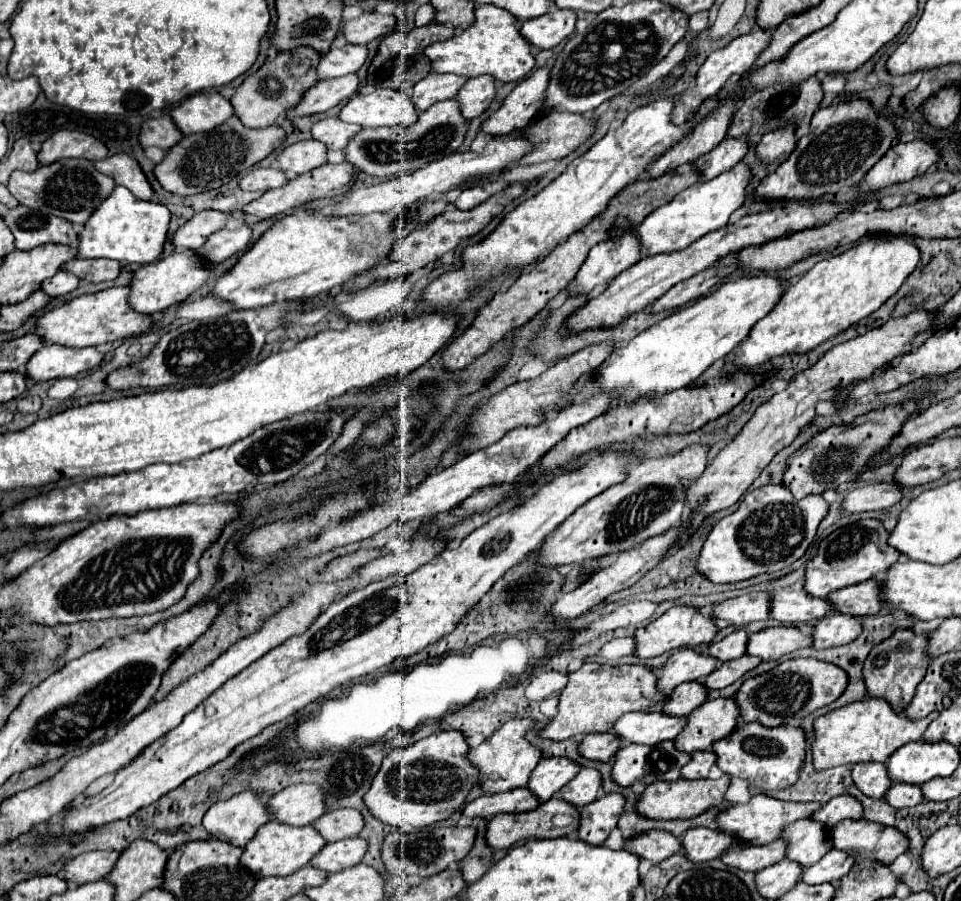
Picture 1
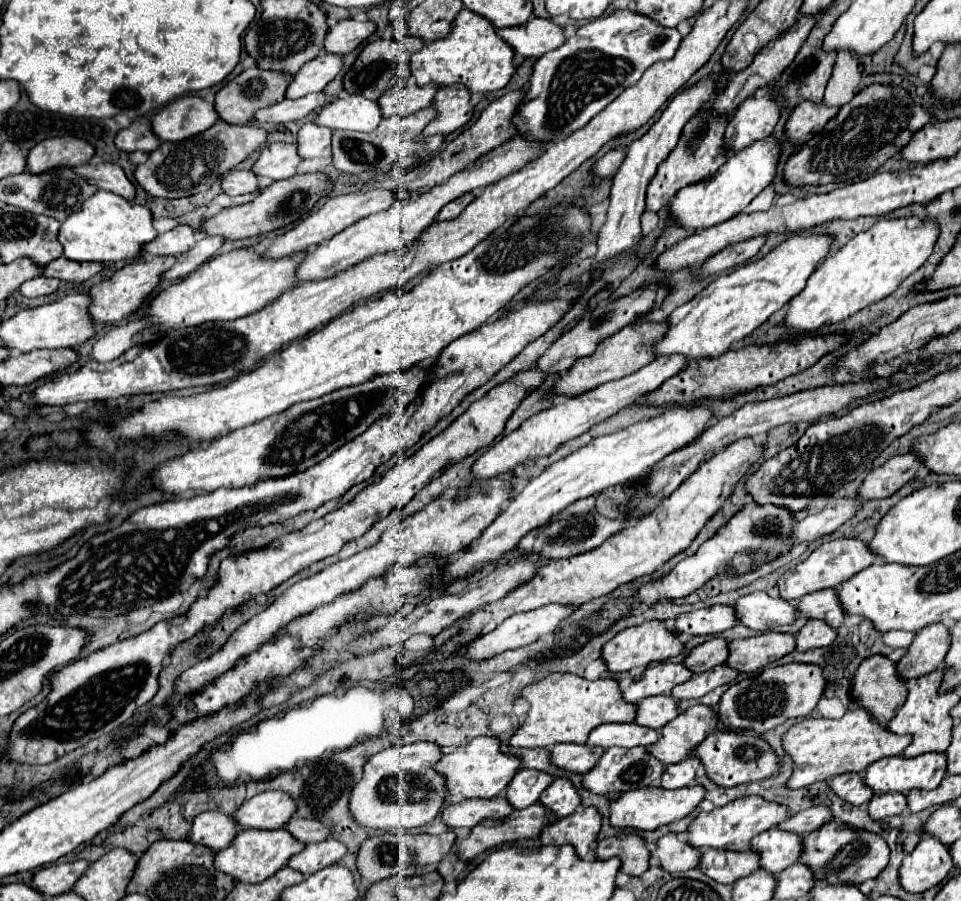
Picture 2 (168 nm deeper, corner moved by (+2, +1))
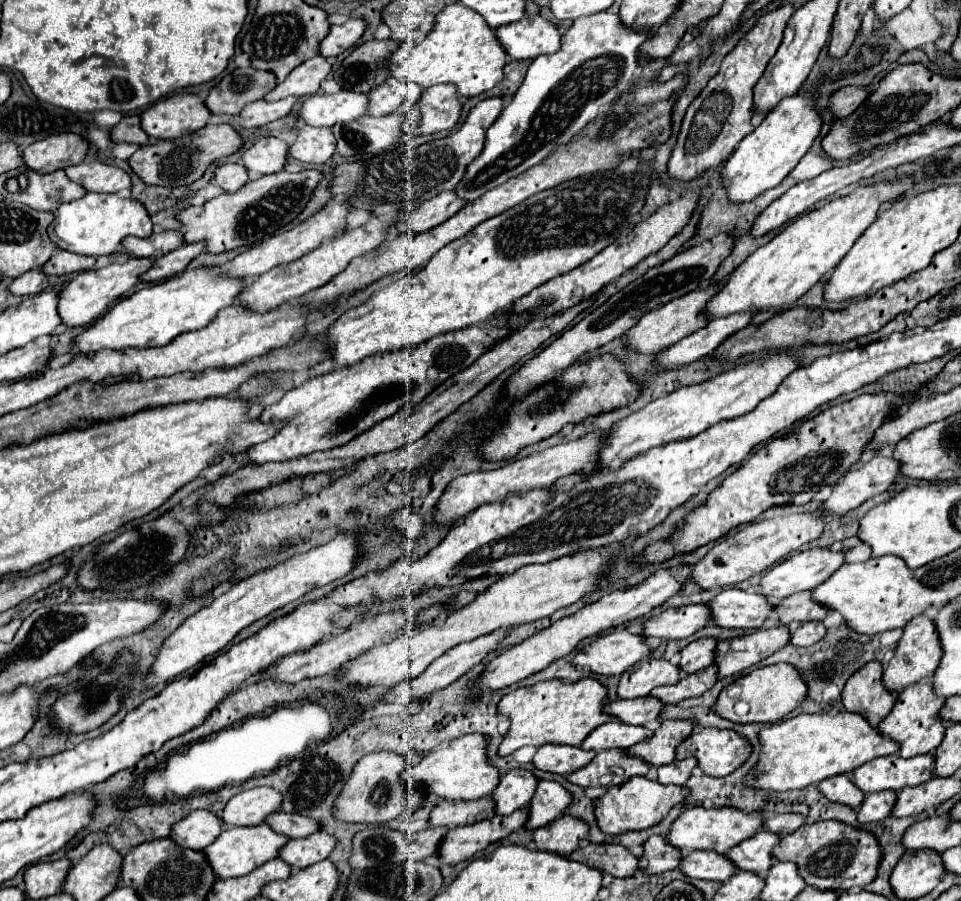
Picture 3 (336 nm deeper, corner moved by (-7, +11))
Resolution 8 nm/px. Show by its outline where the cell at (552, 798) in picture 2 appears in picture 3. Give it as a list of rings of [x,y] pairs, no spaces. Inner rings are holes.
[[[542,780],[530,802],[530,818],[526,822],[526,828],[536,830],[540,826],[546,826],[548,822],[564,814],[570,804],[572,804],[572,794],[562,784]]]

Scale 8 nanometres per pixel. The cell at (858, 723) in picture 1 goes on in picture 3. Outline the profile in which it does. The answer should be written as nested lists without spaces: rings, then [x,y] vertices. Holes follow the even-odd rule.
[[[848,710],[838,714],[798,714],[778,724],[766,726],[760,732],[760,742],[760,762],[746,778],[746,784],[776,792],[806,788],[836,774],[850,774],[854,768],[872,758],[896,754],[900,750],[896,740],[884,736],[878,728],[872,728],[870,722],[858,712]]]

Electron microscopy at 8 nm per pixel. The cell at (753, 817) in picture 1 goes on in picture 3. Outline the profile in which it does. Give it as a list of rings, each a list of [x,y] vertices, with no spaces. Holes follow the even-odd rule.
[[[694,806],[684,810],[672,824],[670,828],[670,836],[668,842],[674,844],[676,848],[686,848],[686,850],[716,850],[718,854],[728,852],[730,848],[734,848],[734,844],[740,844],[742,840],[754,836],[754,832],[758,832],[764,826],[762,820],[762,812],[742,812],[734,806],[722,806],[722,808],[702,808],[702,806]]]

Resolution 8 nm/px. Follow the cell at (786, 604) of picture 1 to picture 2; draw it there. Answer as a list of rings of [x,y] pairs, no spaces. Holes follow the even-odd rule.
[[[765,592],[741,596],[733,604],[733,610],[739,624],[757,632],[767,632],[781,624],[791,624],[797,618],[797,608],[791,602],[783,598],[771,598]]]

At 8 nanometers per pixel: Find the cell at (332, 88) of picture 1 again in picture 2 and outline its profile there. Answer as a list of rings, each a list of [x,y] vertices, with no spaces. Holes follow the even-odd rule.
[[[325,92],[319,94],[309,94],[297,100],[283,100],[279,104],[267,106],[257,110],[257,114],[253,116],[253,120],[257,120],[259,124],[285,124],[291,120],[299,120],[305,118],[307,114],[311,114],[313,110],[325,106]]]

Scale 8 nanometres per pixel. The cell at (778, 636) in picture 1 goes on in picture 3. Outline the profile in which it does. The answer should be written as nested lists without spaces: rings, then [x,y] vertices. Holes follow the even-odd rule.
[[[784,624],[774,628],[760,628],[752,634],[722,640],[718,642],[716,648],[718,676],[726,678],[740,674],[742,670],[762,662],[776,650],[784,648],[788,642],[790,642],[790,630]]]

